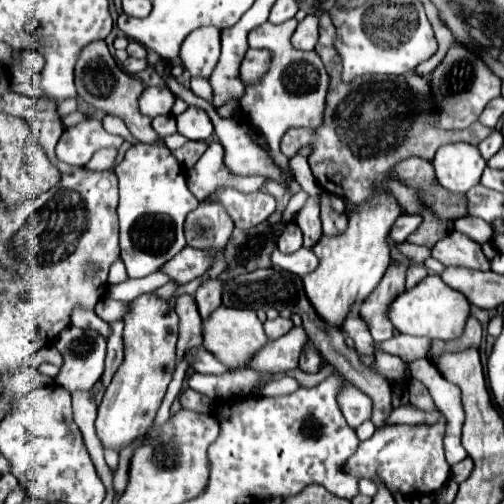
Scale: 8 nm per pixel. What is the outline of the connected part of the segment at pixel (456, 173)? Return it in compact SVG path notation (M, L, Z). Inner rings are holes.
M468 142L444 144L432 158L438 182L450 192L466 194L472 186L480 182L482 170L486 168L484 158L478 148Z

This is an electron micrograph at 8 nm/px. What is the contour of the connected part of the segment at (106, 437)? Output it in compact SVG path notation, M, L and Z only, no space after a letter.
M154 292L142 294L128 304L124 322L124 362L114 374L102 404L98 406L96 430L102 446L122 450L126 444L142 436L154 422L154 416L162 404L166 388L176 368L176 340L178 340L178 316L174 308L158 298Z

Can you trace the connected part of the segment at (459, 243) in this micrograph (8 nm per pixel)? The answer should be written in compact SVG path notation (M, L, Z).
M448 232L434 248L432 256L444 266L460 266L470 270L490 270L490 260L484 256L482 246L462 232Z

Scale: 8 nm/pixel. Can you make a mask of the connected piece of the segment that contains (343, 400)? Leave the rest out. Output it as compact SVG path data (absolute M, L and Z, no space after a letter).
M338 374L338 378L344 380L342 390L338 392L340 410L342 410L344 418L346 418L346 422L352 428L358 428L364 420L370 418L370 398L360 388L350 384L342 374Z

